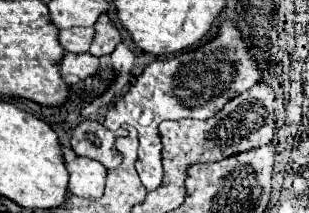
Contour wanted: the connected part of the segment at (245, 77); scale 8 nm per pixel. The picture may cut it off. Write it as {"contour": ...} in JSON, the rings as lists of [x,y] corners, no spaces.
{"contour":[[[234,19],[222,21],[218,35],[212,37],[208,43],[178,51],[168,59],[156,59],[150,63],[144,73],[136,79],[130,91],[106,113],[104,127],[110,131],[120,129],[122,125],[132,125],[138,131],[138,159],[136,171],[140,175],[142,185],[148,191],[158,189],[162,183],[162,159],[160,149],[162,143],[158,141],[158,123],[164,119],[210,119],[214,117],[230,99],[244,93],[252,85],[262,79],[260,65],[250,55],[248,39],[242,37],[238,23]]]}

